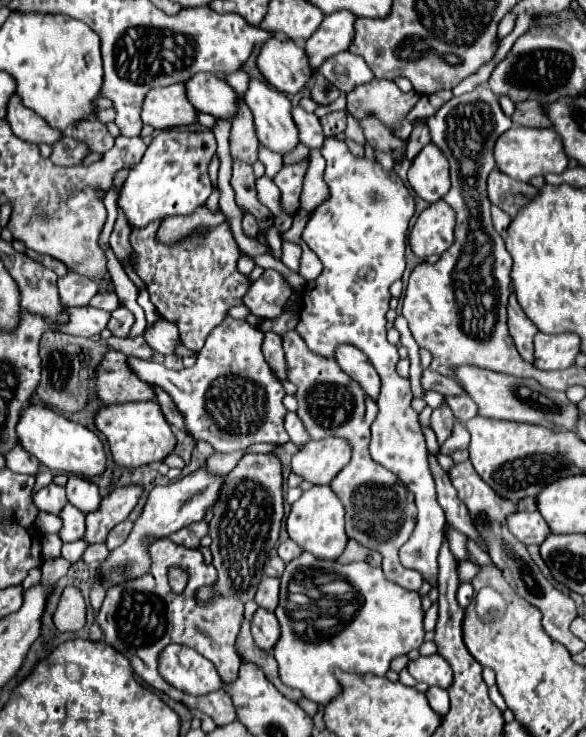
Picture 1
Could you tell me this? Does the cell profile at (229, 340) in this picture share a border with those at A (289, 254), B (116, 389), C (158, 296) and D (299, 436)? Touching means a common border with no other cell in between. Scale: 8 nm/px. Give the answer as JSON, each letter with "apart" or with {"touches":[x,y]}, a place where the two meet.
{"A":"apart","B":{"touches":[136,374]},"C":{"touches":[210,334]},"D":{"touches":[285,427]}}

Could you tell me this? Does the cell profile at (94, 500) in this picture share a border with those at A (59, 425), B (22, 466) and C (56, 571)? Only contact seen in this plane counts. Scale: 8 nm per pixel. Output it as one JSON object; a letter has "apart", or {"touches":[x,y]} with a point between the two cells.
{"A":{"touches":[79,476]},"B":"apart","C":"apart"}

